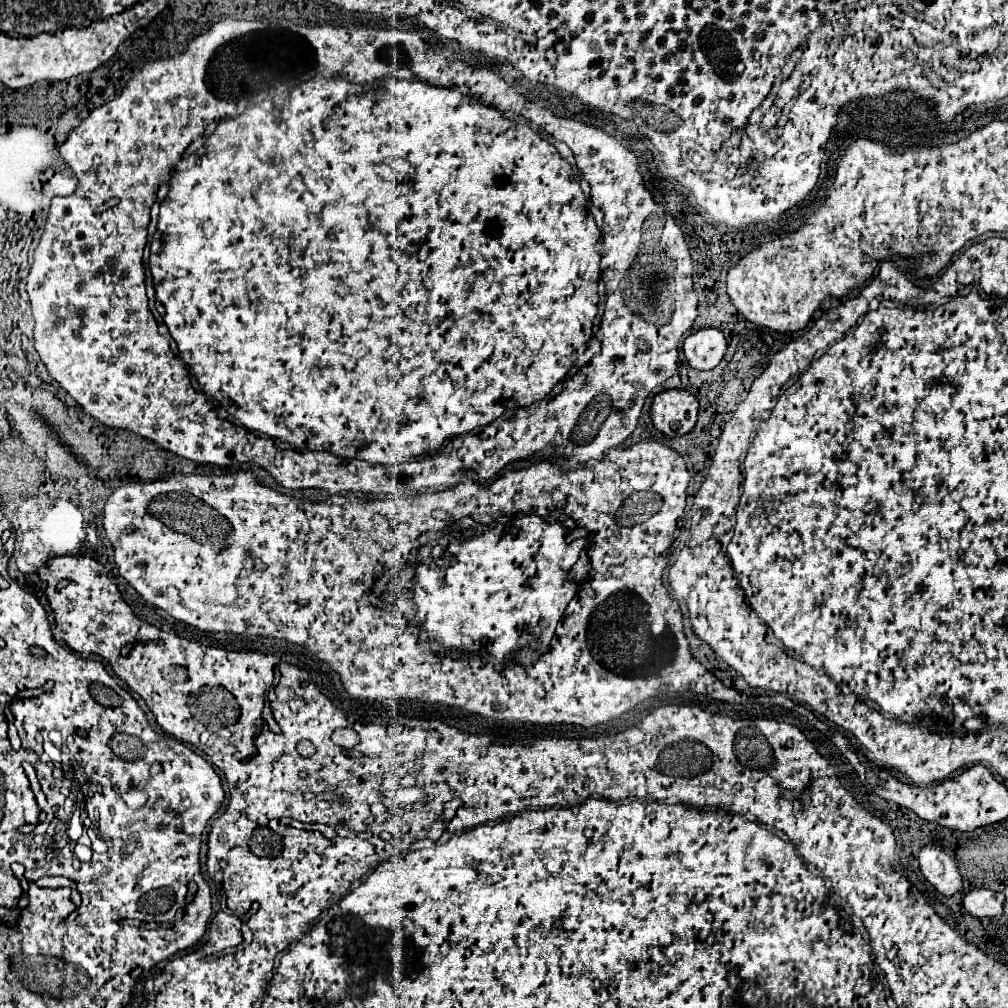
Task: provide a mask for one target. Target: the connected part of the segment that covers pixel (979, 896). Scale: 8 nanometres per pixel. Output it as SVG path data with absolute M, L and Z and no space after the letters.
M977 888L965 894L963 898L963 908L977 918L993 918L1003 914L1003 894L987 890L987 888Z

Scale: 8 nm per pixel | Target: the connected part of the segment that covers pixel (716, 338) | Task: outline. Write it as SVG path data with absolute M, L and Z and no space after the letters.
M703 328L703 330L687 336L687 340L683 344L683 354L691 368L711 370L723 360L725 348L727 348L727 340L721 330Z

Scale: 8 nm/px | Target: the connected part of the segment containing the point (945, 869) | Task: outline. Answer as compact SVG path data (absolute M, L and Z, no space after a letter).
M939 846L921 848L919 870L925 880L943 896L953 896L963 886L955 860L947 856Z

